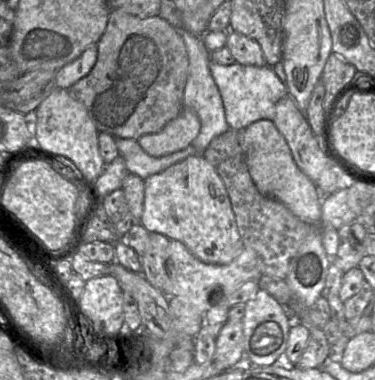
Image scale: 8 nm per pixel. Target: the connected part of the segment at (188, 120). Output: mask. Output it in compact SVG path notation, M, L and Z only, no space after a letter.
M183 107L179 115L158 133L142 135L137 141L148 155L163 157L191 145L200 128L201 123L196 113Z

